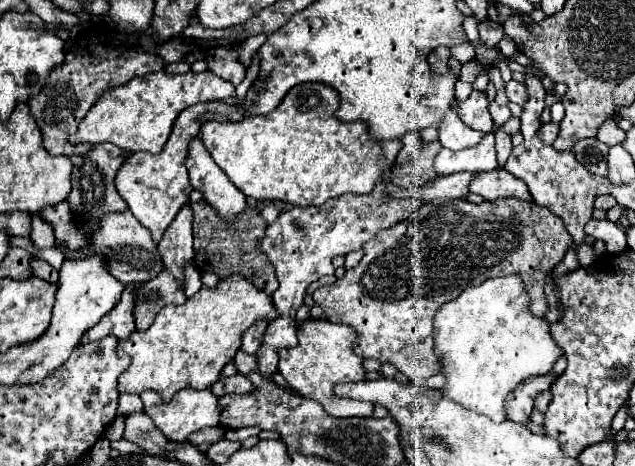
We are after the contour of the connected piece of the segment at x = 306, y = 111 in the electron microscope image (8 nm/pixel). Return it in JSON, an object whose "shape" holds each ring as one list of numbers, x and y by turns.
{"shape":[[319,82,299,84,265,116,249,116,241,122,205,122,201,126,201,140,229,180,253,200,281,200,291,206,305,206,321,204,347,192,369,194,395,164,403,142,377,142,369,138,363,122,341,122,335,116,337,108,337,90]]}

